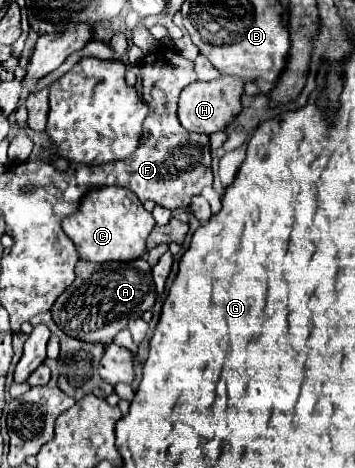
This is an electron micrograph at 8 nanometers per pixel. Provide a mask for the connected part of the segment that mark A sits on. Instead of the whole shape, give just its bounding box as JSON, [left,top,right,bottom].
[52,257,156,345]

